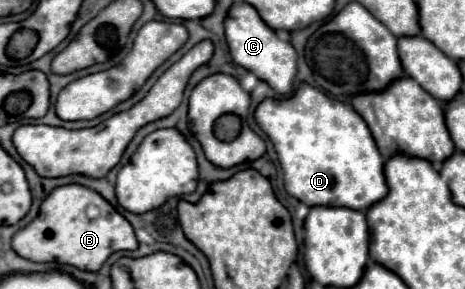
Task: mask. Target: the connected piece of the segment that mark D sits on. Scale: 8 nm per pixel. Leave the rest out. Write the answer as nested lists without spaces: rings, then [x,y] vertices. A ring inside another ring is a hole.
[[[301,83],[291,97],[261,101],[255,121],[275,147],[287,193],[301,203],[361,211],[385,197],[383,157],[363,117],[351,105]]]

